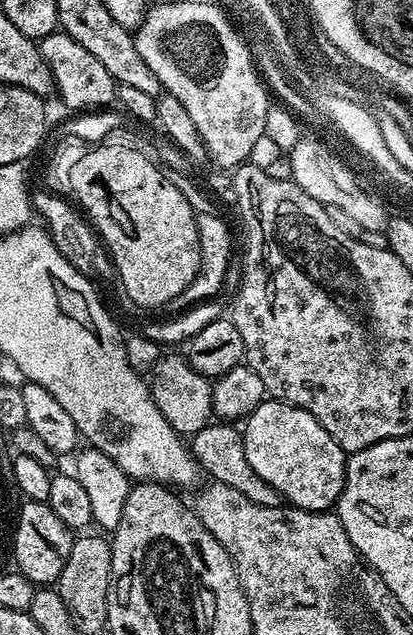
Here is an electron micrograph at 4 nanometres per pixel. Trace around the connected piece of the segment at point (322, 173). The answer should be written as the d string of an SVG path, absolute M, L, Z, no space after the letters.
M307 137L300 138L294 147L289 151L289 165L294 174L291 175L292 180L296 185L302 187L307 195L317 199L322 205L326 205L329 209L343 209L344 213L354 223L361 228L371 231L373 233L382 234L386 232L391 220L385 216L385 210L377 203L374 194L367 192L366 188L355 179L352 171L337 157L336 153L329 149L323 142L317 139L307 139Z

